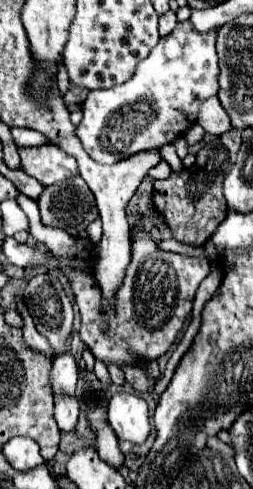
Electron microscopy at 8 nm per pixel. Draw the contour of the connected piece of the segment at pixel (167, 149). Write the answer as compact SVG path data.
M162 145L162 147L160 147L160 155L162 155L162 159L172 167L172 171L180 171L180 169L182 169L182 161L180 161L180 157L176 155L174 145Z

